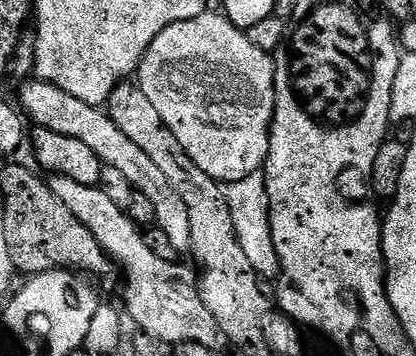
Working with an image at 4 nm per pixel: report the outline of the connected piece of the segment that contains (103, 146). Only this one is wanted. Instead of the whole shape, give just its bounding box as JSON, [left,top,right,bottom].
[17,77,193,253]

